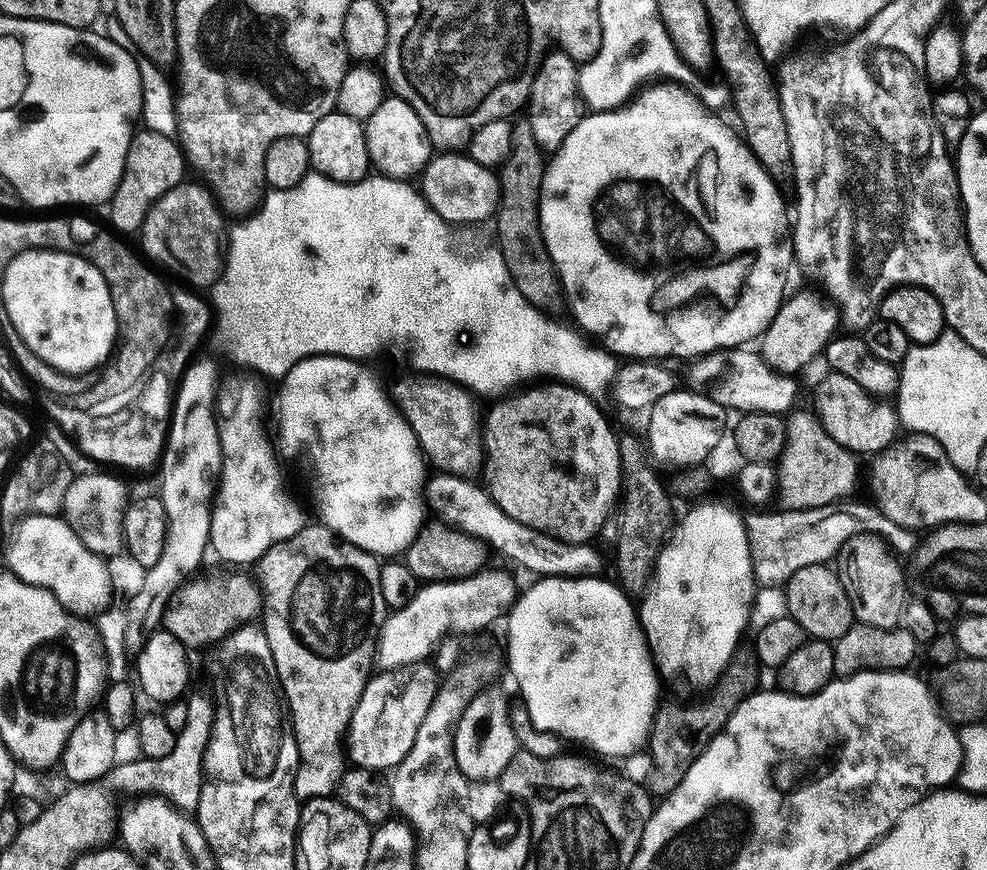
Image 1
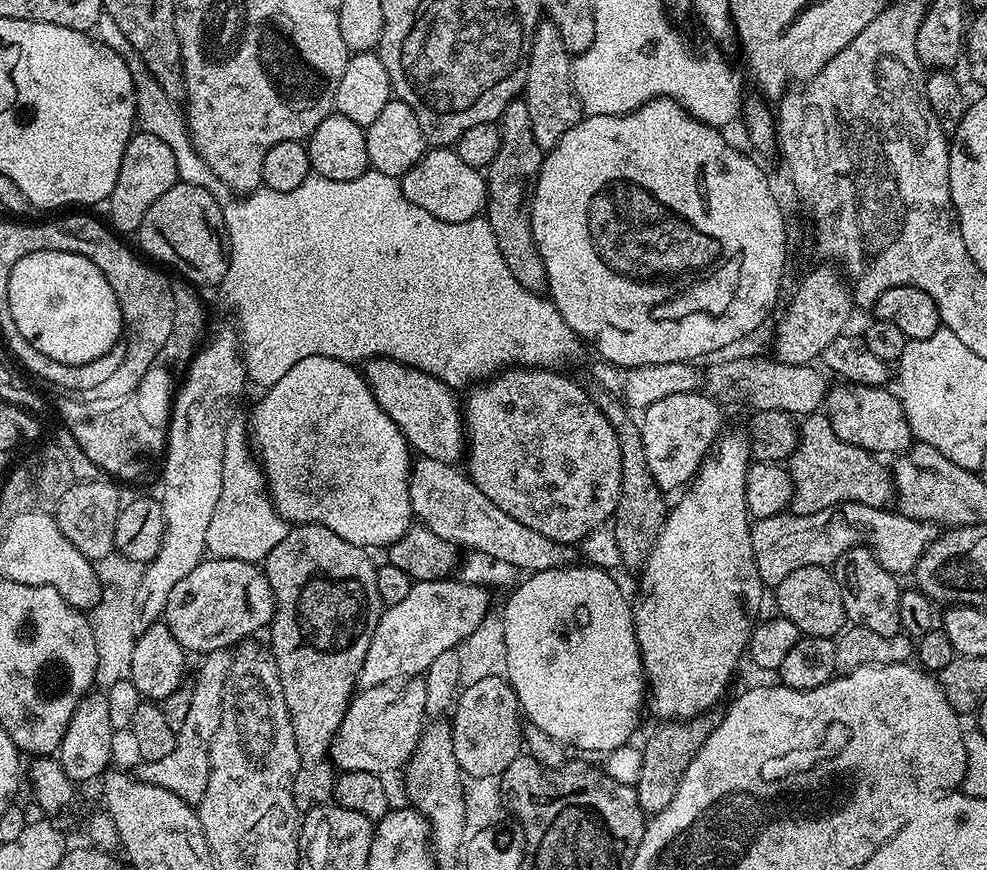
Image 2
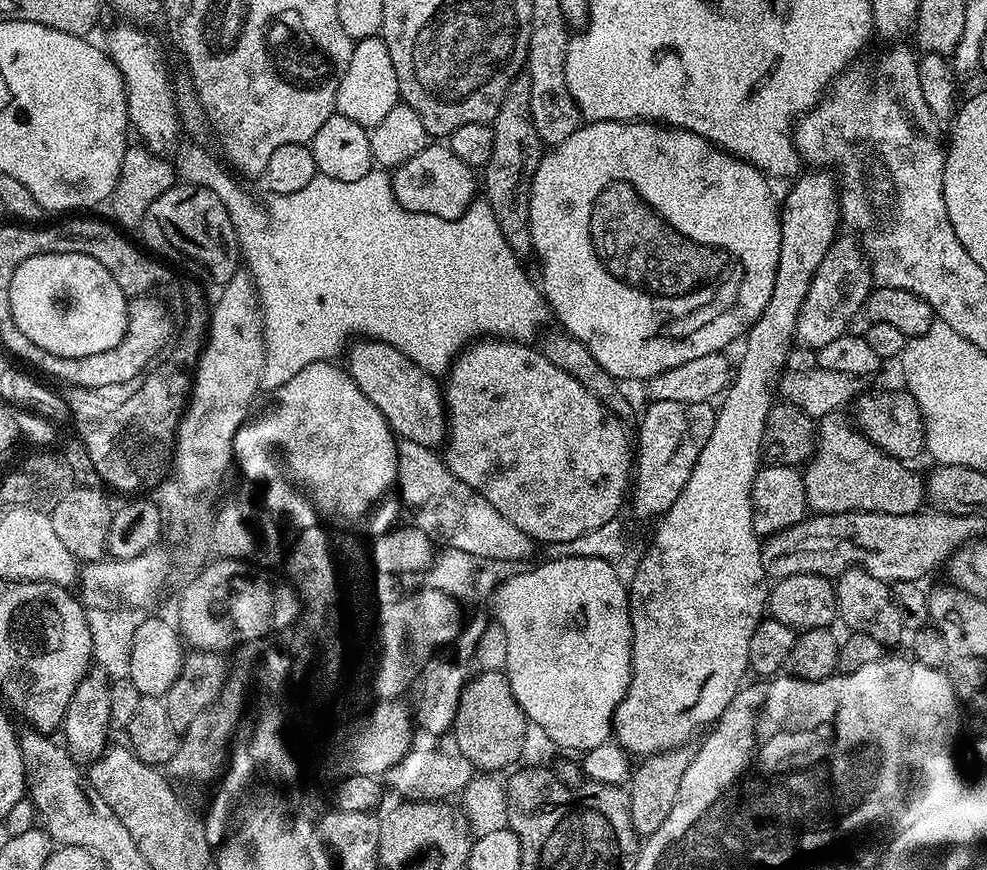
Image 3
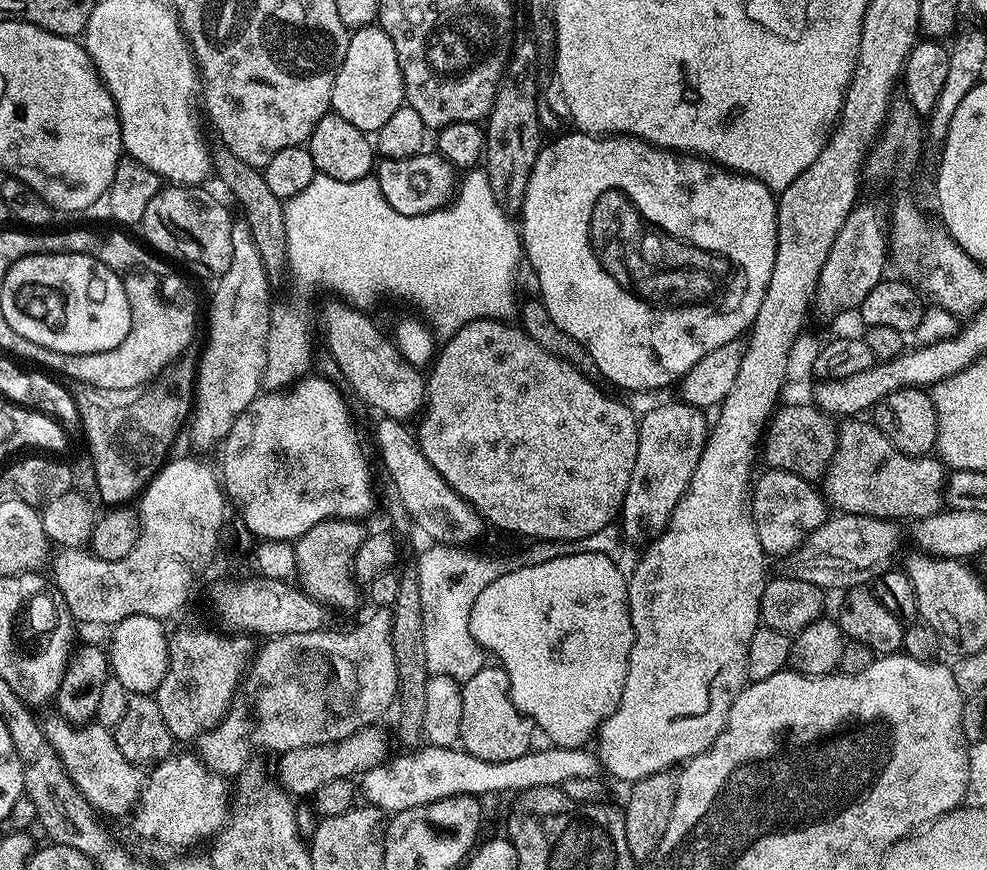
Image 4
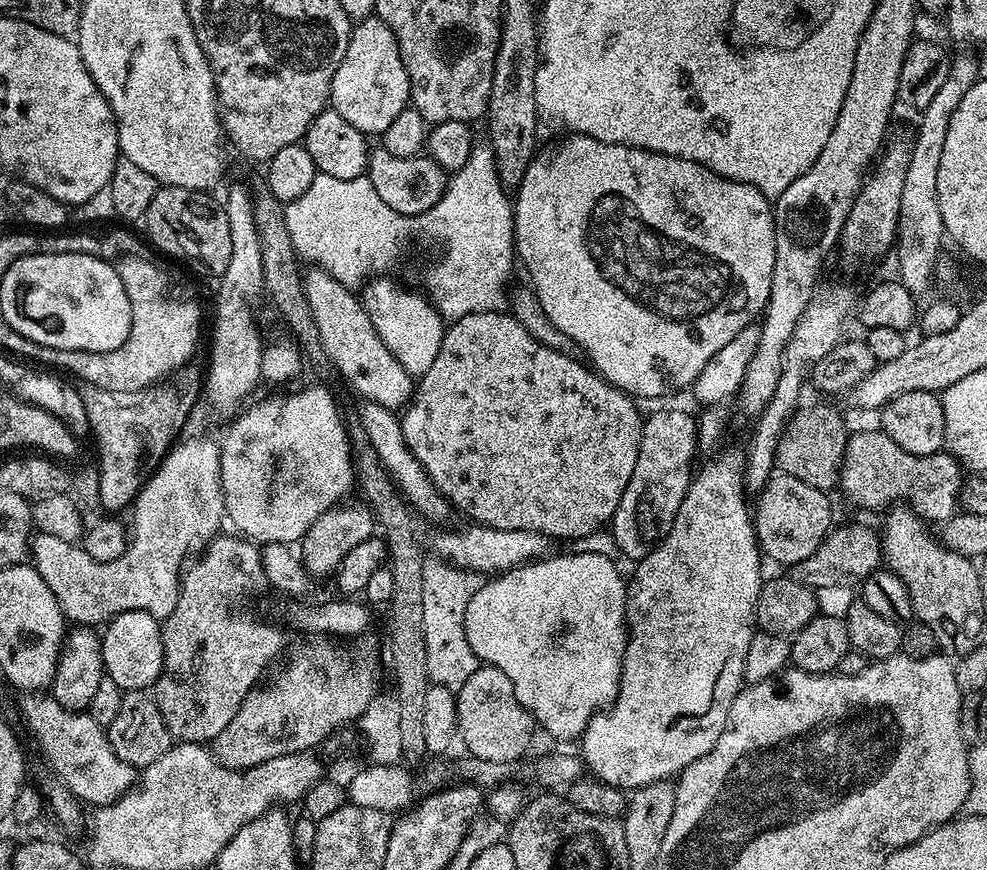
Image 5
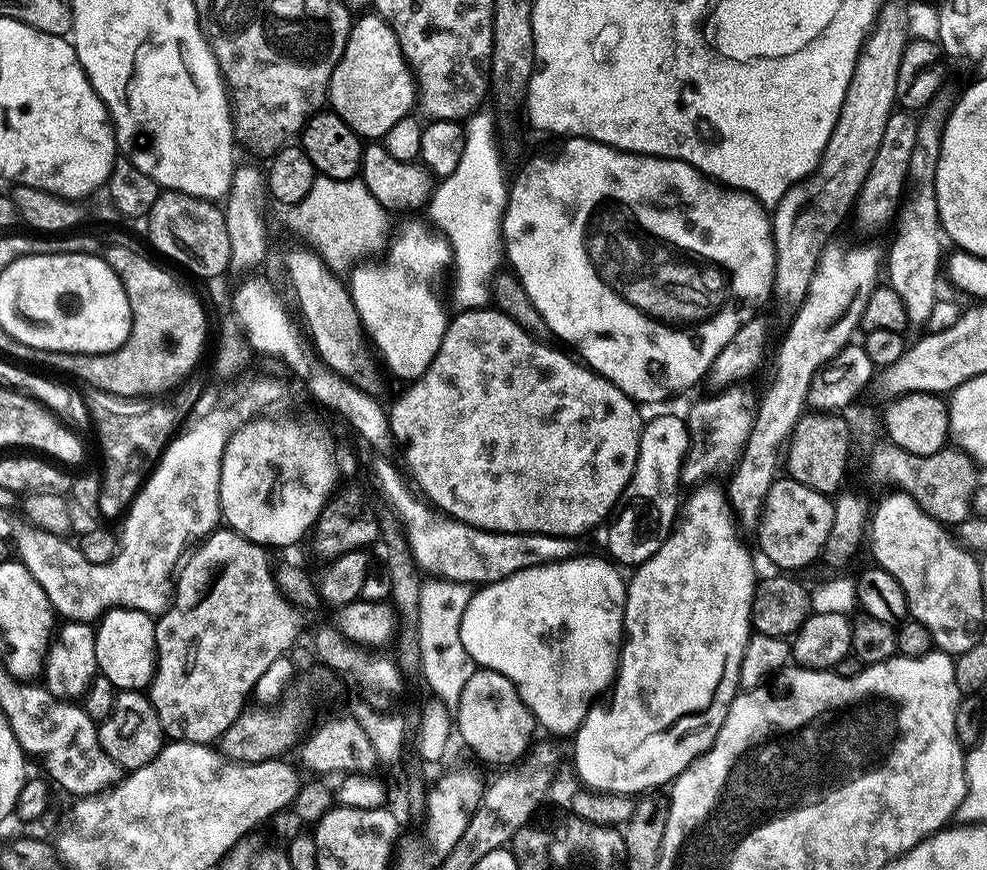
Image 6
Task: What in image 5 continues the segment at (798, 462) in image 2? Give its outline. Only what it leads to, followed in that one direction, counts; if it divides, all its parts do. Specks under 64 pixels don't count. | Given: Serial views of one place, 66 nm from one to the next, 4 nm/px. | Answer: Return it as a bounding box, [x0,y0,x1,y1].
[838,430,966,522]

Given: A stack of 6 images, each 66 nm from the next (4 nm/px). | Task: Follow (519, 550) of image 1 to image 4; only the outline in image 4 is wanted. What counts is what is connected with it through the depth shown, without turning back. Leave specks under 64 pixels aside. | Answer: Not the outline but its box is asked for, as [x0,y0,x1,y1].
[376,417,486,546]

